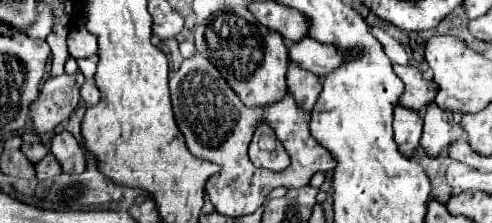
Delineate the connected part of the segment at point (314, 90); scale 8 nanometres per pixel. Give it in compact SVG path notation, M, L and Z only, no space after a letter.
M289 60L289 72L287 72L287 86L289 90L295 94L295 100L311 110L315 100L319 98L319 90L321 90L321 78L315 78L311 74L307 74L307 70L299 70L299 66L295 66L295 62Z

